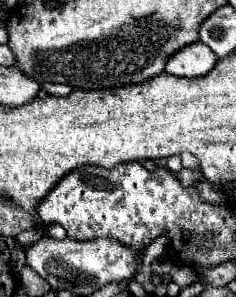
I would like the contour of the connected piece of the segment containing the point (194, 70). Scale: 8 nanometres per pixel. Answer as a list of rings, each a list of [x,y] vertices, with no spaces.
[[[192,43],[168,59],[166,71],[176,77],[202,77],[212,71],[216,61],[216,53],[206,43]]]

